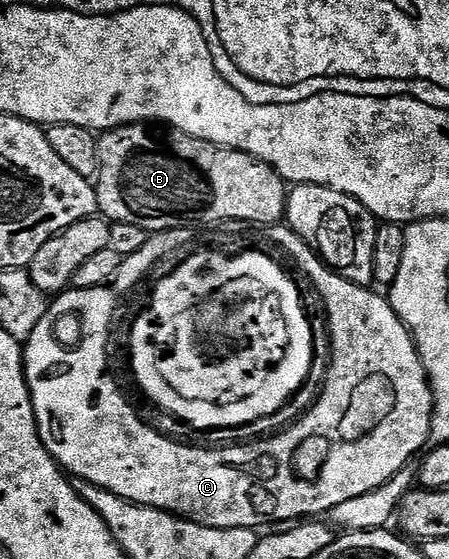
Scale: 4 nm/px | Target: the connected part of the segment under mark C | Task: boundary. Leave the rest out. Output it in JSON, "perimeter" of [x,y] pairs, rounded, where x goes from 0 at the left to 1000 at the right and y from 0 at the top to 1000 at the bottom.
{"perimeter":[[[619,399],[601,403],[588,411],[590,424],[608,438],[619,438],[635,453],[653,458],[653,467],[688,494],[693,508],[706,515],[715,538],[724,544],[724,560],[733,565],[733,662],[724,667],[724,698],[706,710],[706,719],[646,764],[628,775],[610,773],[592,780],[590,789],[572,796],[537,792],[519,796],[512,803],[428,803],[403,789],[383,789],[365,782],[350,767],[321,760],[305,748],[301,733],[287,726],[287,717],[261,698],[261,689],[234,669],[234,630],[243,624],[243,587],[252,581],[252,558],[261,553],[261,524],[252,513],[223,510],[209,517],[151,515],[140,524],[129,524],[107,540],[96,571],[87,571],[87,581],[78,592],[69,592],[65,608],[51,617],[51,651],[56,655],[56,683],[65,689],[65,710],[73,717],[73,741],[82,751],[82,776],[100,796],[118,823],[147,848],[160,850],[174,860],[192,860],[223,875],[247,878],[285,896],[298,896],[305,903],[325,903],[347,911],[367,911],[376,918],[392,918],[396,925],[412,925],[419,932],[432,932],[461,943],[497,943],[499,946],[568,946],[572,939],[592,937],[604,930],[659,930],[693,928],[704,921],[726,919],[773,894],[793,887],[813,886],[835,878],[898,837],[906,826],[927,819],[940,809],[938,800],[958,784],[955,764],[964,748],[964,703],[955,698],[955,676],[947,673],[947,658],[938,648],[938,637],[929,633],[929,617],[911,596],[911,589],[880,564],[880,556],[866,546],[855,530],[829,524],[829,515],[811,510],[793,510],[773,499],[764,499],[742,487],[706,456],[706,449],[679,433],[657,411],[641,401]]]}

